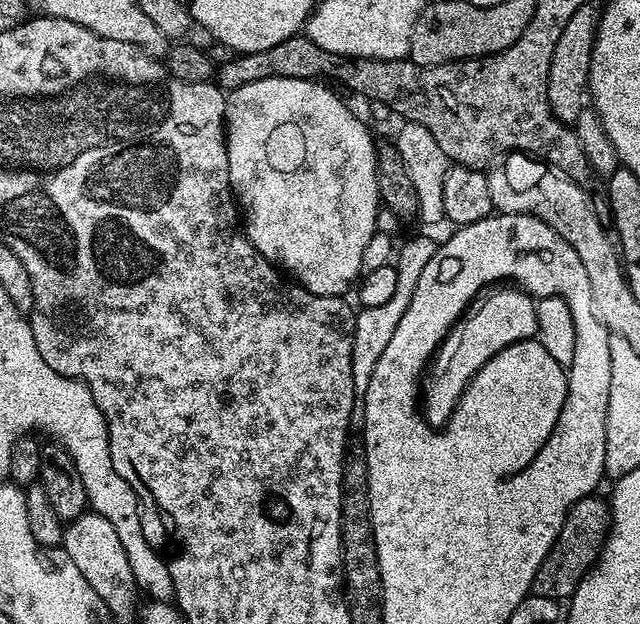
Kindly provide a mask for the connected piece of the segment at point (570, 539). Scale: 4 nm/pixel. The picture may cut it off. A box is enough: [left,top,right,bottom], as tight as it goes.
[532,493,611,601]

